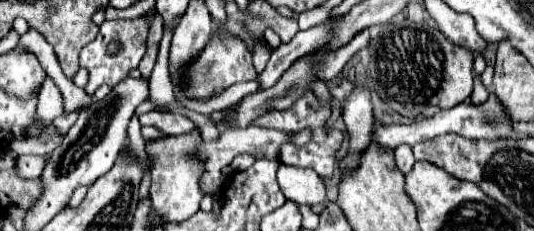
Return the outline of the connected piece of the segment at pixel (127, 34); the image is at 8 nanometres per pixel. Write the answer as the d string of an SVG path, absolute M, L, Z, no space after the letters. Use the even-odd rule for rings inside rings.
M137 17L137 19L111 19L111 21L107 19L107 21L103 21L103 25L99 27L99 35L97 35L94 41L83 47L79 55L79 65L89 71L89 81L85 85L85 91L89 95L93 95L95 89L101 87L101 85L115 87L121 79L125 79L129 75L129 71L137 69L139 61L145 55L147 33L149 33L149 21L145 17ZM111 39L121 43L121 49L113 57L107 55L107 45L109 45Z

